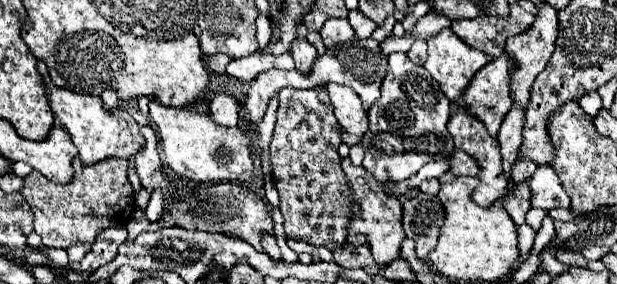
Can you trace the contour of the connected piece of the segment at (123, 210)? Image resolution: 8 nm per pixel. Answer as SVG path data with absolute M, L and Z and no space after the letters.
M74 159L74 179L66 185L54 185L38 171L24 177L24 187L20 195L26 199L34 213L34 231L42 237L46 247L68 249L74 243L94 243L100 229L126 223L132 215L134 191L128 181L128 161L126 159L104 159L102 163L82 165Z

